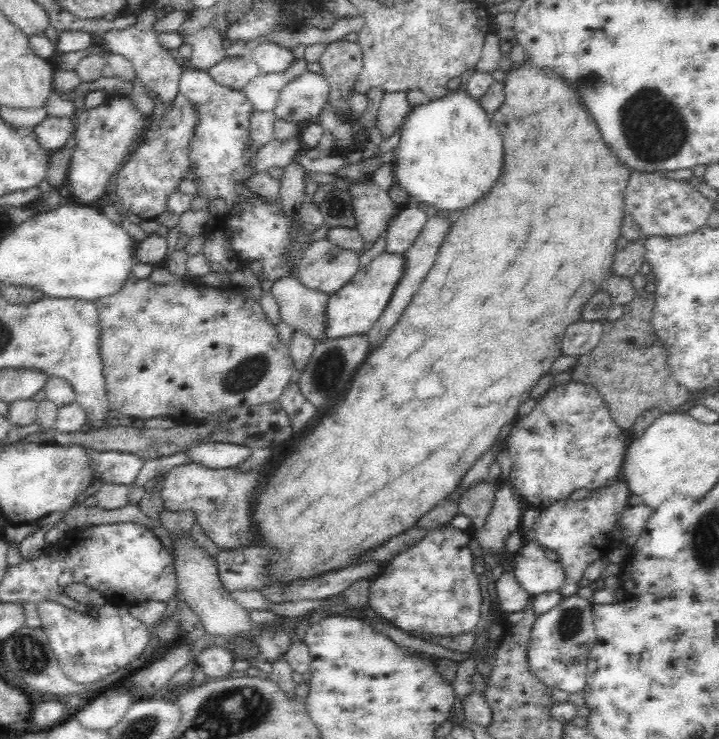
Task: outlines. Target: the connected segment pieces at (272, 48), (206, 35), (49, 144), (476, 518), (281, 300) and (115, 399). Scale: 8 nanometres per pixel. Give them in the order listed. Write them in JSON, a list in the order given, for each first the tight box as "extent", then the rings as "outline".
[{"extent":[249,40,294,74],"outline":[[[268,40],[254,44],[249,50],[259,66],[260,74],[284,72],[294,62],[292,51]]]},{"extent":[187,27,226,71],"outline":[[[209,27],[191,34],[191,58],[187,67],[196,70],[208,71],[216,66],[223,58],[226,58],[225,48],[222,47],[220,31]]]},{"extent":[33,117,76,153],"outline":[[[46,117],[33,126],[34,140],[41,146],[44,153],[54,153],[63,145],[71,134],[76,132],[71,123],[71,117]]]},{"extent":[458,482,498,530],"outline":[[[482,482],[462,492],[458,502],[458,512],[469,518],[471,530],[479,530],[486,524],[498,487],[498,482],[494,484]]]},{"extent":[271,276,328,342],"outline":[[[290,276],[272,281],[271,291],[279,305],[280,316],[288,325],[306,331],[316,339],[316,342],[324,341],[323,312],[325,311],[328,294],[306,288],[299,279]]]},{"extent":[96,276,295,425],"outline":[[[133,276],[128,278],[123,290],[118,295],[108,296],[96,300],[98,317],[100,317],[100,356],[102,357],[102,371],[106,383],[106,392],[110,409],[119,410],[125,417],[148,420],[166,416],[171,418],[176,425],[193,424],[212,414],[226,412],[230,408],[252,408],[277,402],[284,392],[284,388],[295,378],[294,361],[291,358],[289,345],[286,345],[278,335],[277,324],[272,323],[261,307],[260,300],[249,299],[250,303],[241,301],[240,292],[224,290],[222,288],[206,288],[206,286],[192,286],[190,282],[182,283],[179,280],[169,282],[167,285],[152,283],[148,279],[137,279]]]}]

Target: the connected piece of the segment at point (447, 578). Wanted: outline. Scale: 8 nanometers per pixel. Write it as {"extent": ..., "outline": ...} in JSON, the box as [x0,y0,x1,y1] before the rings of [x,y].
{"extent":[365,528,481,638],"outline":[[[436,528],[427,531],[414,546],[384,562],[383,567],[369,579],[365,607],[386,620],[404,634],[424,638],[455,637],[474,633],[480,618],[481,587],[479,575],[473,571],[473,553],[467,546],[472,535],[455,528]]]}

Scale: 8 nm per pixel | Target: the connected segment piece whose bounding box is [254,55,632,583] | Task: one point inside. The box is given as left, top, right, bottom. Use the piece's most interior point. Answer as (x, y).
(515, 270)

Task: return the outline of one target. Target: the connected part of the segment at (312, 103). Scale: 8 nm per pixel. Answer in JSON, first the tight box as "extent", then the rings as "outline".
{"extent":[272,72,328,128],"outline":[[[304,72],[281,90],[272,110],[274,116],[301,128],[324,108],[328,91],[322,75]]]}

